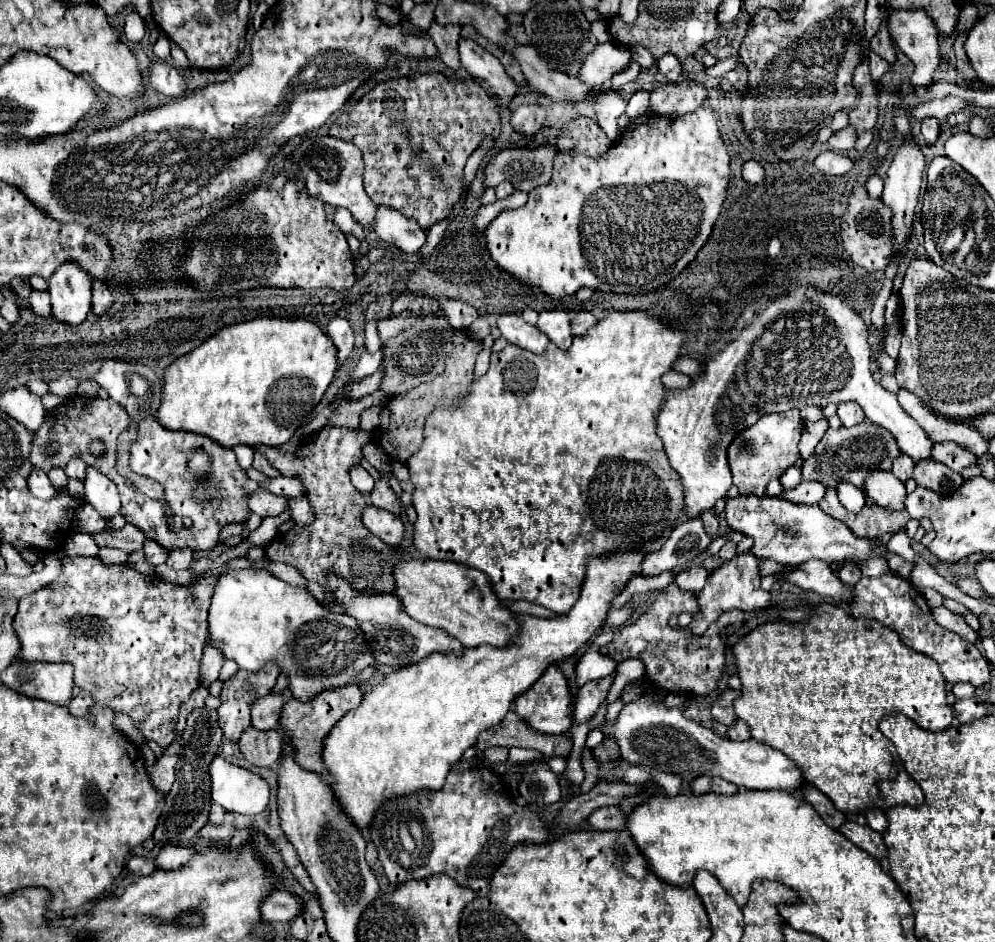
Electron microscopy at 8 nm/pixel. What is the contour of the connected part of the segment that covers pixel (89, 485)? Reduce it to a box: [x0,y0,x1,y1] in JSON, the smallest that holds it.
[86,467,120,521]

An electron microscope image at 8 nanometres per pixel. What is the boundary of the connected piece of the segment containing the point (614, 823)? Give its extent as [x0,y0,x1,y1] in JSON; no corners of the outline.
[588,807,626,829]

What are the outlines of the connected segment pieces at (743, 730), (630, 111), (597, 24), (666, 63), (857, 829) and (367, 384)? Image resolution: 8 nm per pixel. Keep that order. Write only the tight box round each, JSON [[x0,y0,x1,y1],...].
[[728,719,752,741],[626,91,650,119],[590,19,612,43],[658,55,682,81],[838,821,886,859],[352,369,382,401]]

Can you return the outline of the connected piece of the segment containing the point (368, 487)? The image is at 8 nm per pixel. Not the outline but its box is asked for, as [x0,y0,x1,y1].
[350,464,374,495]

